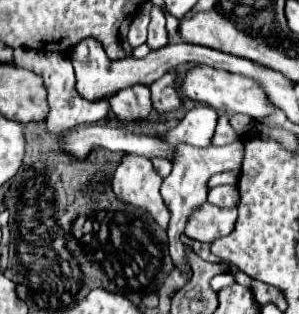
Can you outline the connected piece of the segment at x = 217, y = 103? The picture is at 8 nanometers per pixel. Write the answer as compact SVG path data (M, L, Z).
M193 66L191 70L187 70L181 78L179 92L189 100L207 104L207 106L211 106L219 112L225 112L225 114L241 112L241 114L251 116L253 120L261 120L263 116L271 114L269 98L255 80L241 76L241 74L225 72L225 70L219 70L219 68L211 68L211 66Z

